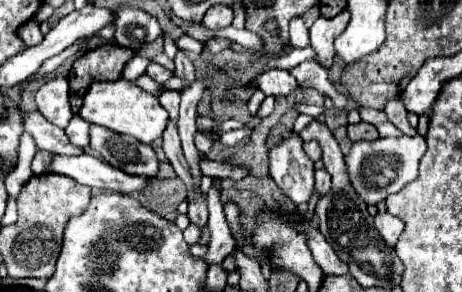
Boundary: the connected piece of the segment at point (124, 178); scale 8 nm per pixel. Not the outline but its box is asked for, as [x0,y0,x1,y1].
[48,153,150,195]

